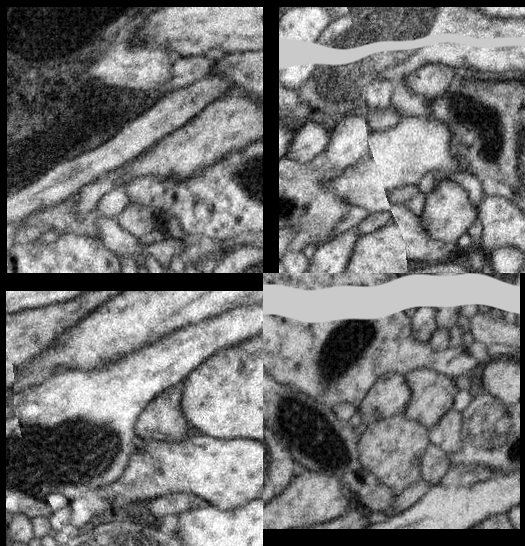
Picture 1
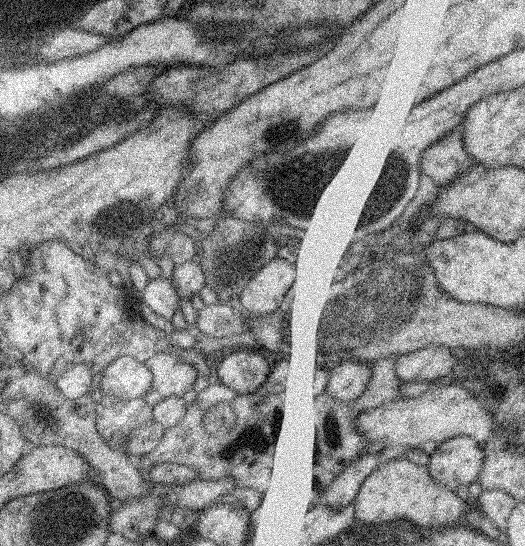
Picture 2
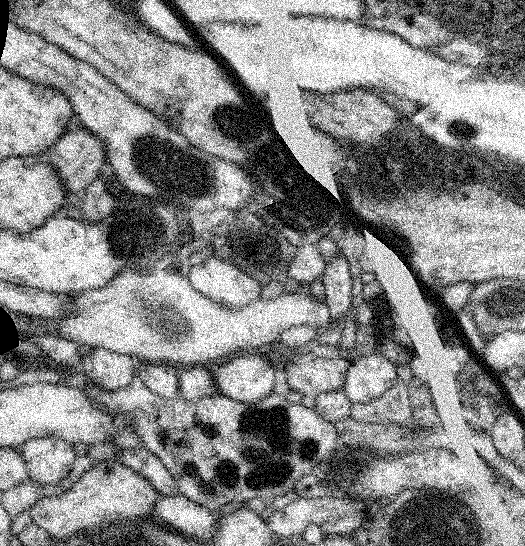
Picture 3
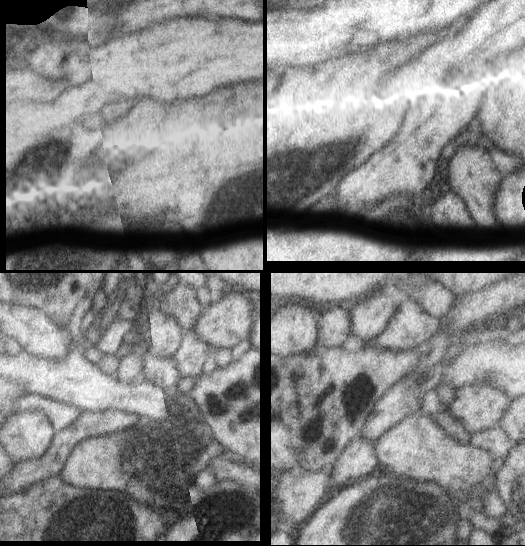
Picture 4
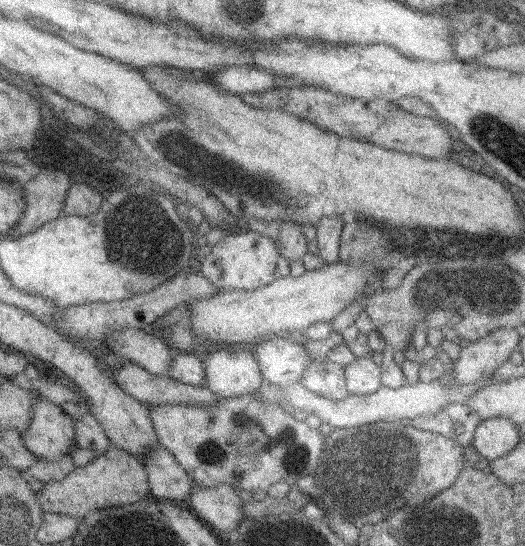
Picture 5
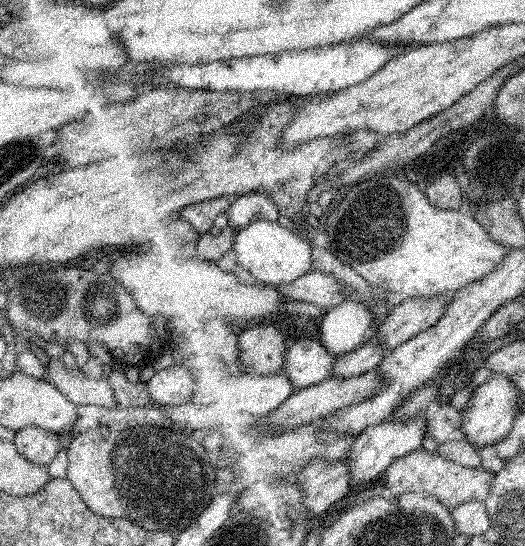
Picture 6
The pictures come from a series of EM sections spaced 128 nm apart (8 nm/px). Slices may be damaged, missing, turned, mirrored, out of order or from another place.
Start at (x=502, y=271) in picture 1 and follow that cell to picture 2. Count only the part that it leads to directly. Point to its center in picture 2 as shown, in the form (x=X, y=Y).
(x=497, y=505)

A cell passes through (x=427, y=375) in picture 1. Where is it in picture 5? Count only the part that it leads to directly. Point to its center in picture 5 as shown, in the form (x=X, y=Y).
(x=282, y=361)

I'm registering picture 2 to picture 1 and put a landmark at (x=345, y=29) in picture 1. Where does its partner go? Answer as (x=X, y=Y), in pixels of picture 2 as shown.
(x=342, y=295)

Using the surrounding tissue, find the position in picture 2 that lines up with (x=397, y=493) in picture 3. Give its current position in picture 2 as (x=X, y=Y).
(x=101, y=487)

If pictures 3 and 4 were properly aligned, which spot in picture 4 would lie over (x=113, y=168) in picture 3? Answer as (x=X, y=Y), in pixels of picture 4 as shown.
(x=428, y=179)

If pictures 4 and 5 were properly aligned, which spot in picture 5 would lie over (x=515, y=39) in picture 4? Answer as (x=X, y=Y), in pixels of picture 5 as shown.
(x=2, y=49)

